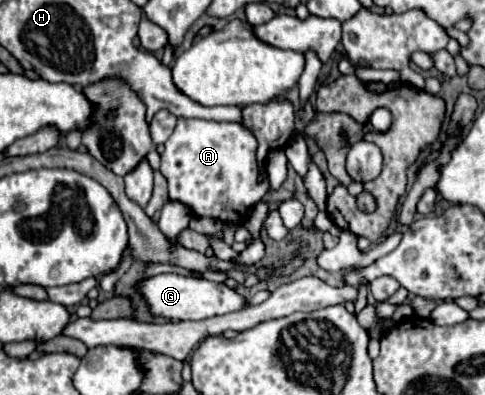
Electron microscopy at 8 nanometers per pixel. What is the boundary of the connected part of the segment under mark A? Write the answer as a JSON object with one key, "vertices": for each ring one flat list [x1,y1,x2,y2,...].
{"vertices":[[181,117,161,153,161,173,169,183,169,199,181,201,197,217,243,225,255,203,269,193,269,177,263,175,259,181,255,151,257,141,241,123]]}

